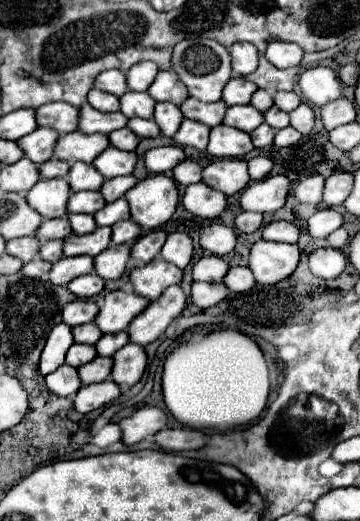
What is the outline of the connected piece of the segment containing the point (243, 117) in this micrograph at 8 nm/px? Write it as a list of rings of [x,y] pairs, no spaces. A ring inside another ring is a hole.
[[[246,104],[246,106],[230,106],[222,122],[226,126],[238,128],[242,132],[252,132],[254,128],[258,128],[264,122],[264,114],[256,112],[256,108],[252,108],[250,104]]]

